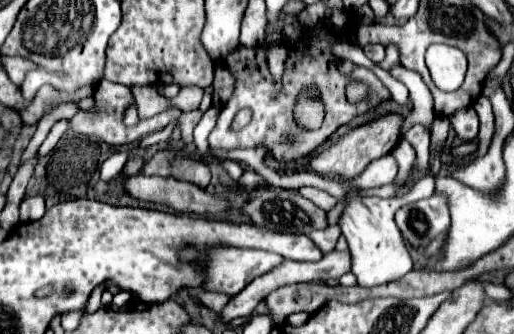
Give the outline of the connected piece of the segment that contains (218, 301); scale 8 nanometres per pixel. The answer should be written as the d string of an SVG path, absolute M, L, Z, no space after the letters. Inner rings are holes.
M197 290L197 296L199 300L213 312L221 314L223 306L229 302L229 296L227 294L219 294L219 292L203 292L203 290Z

